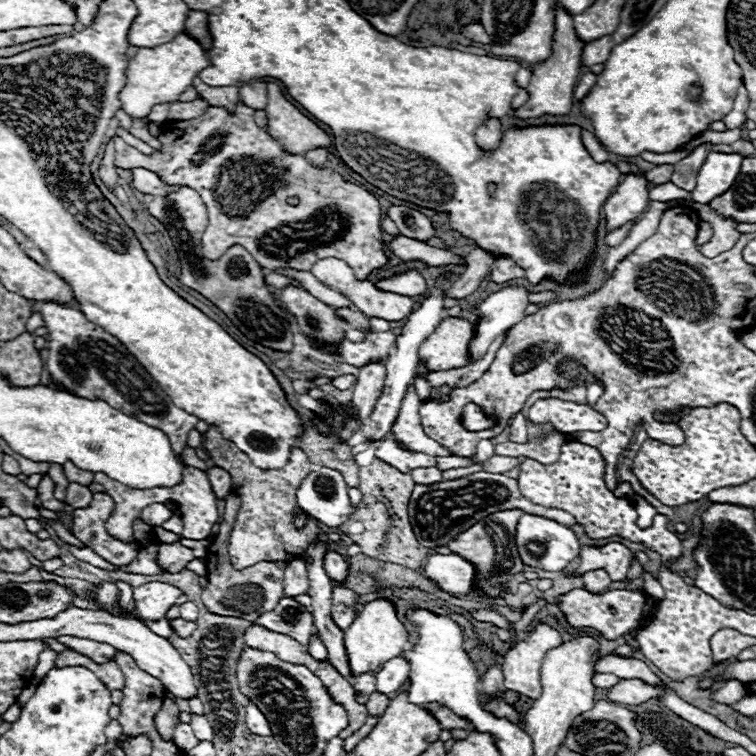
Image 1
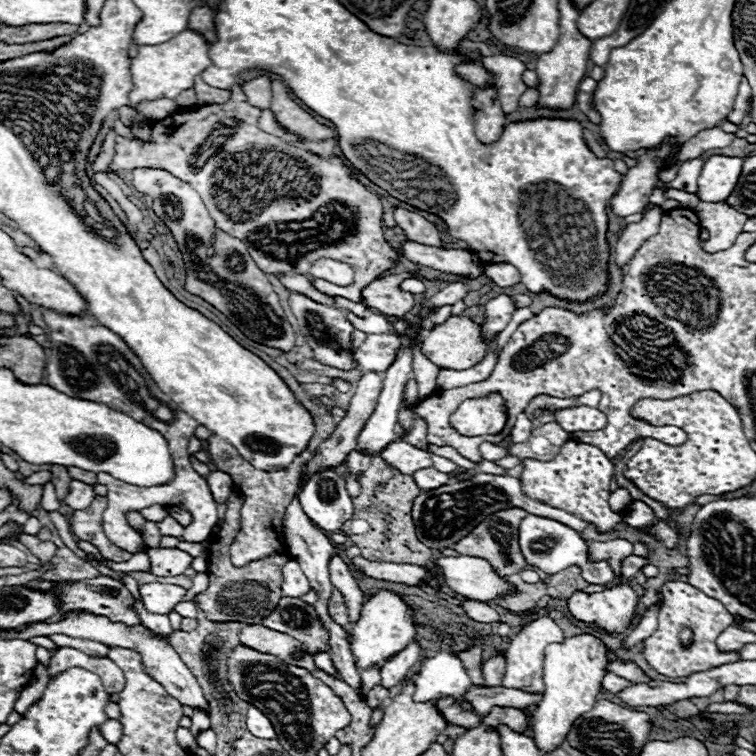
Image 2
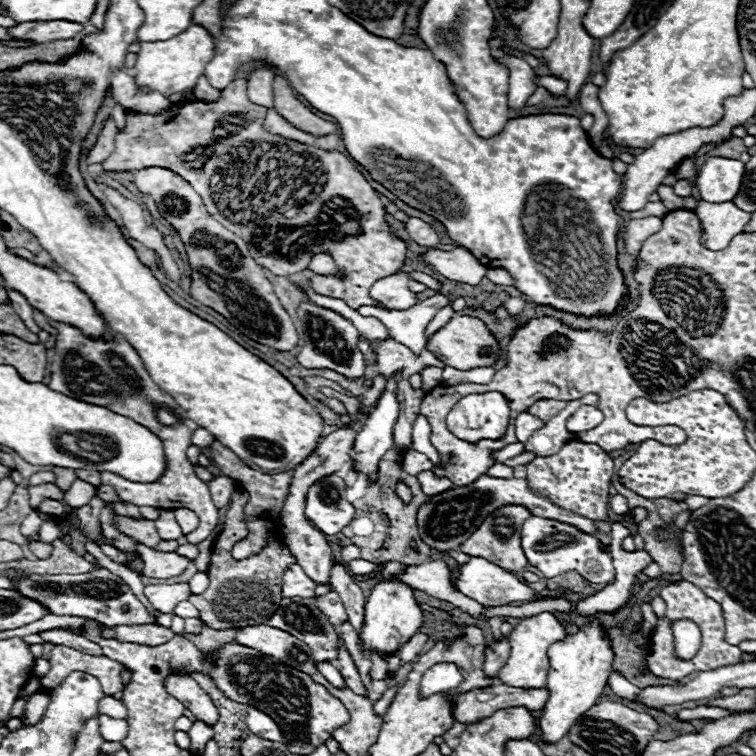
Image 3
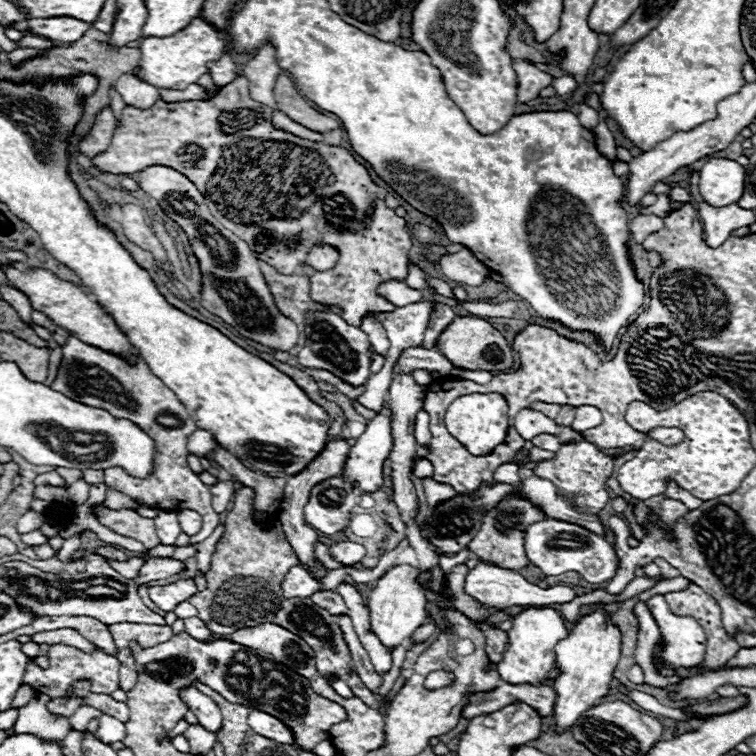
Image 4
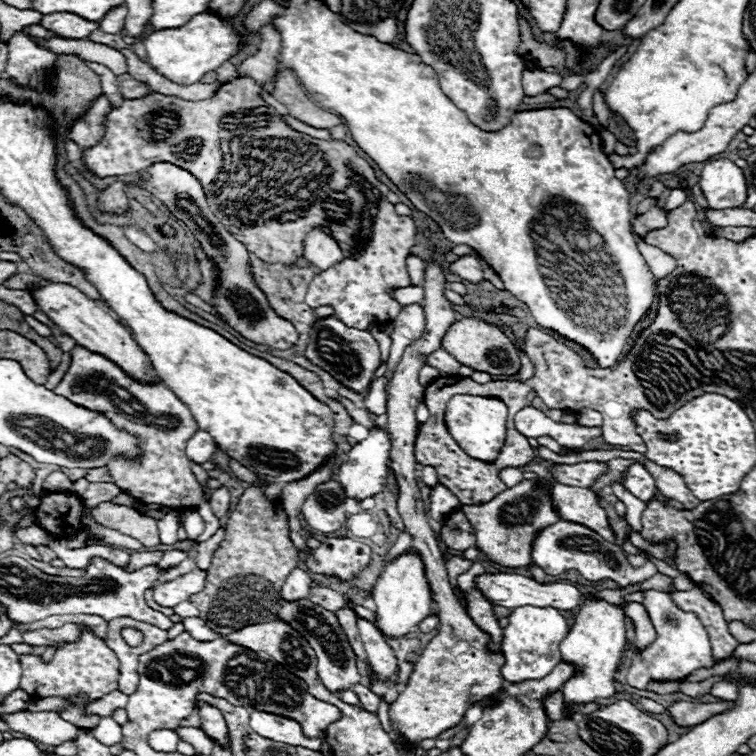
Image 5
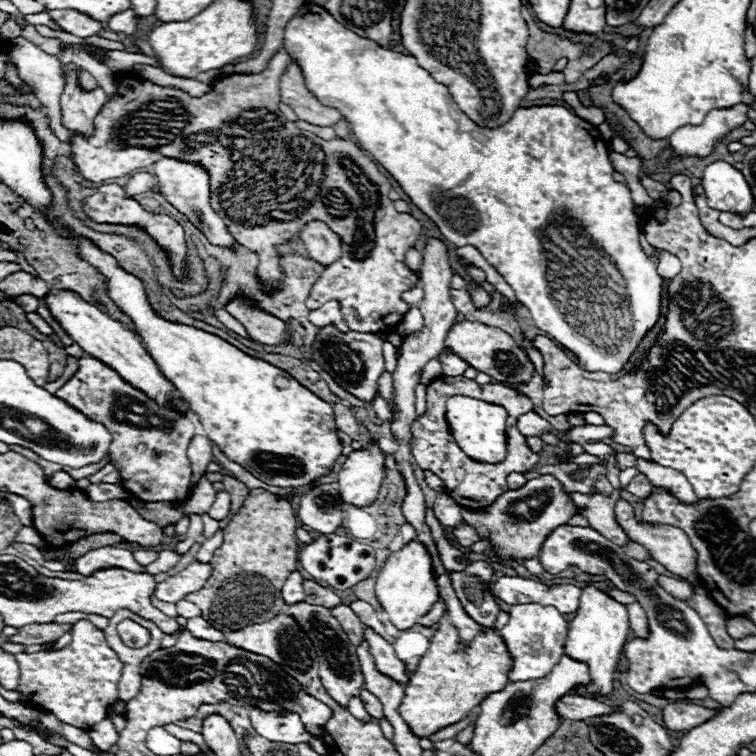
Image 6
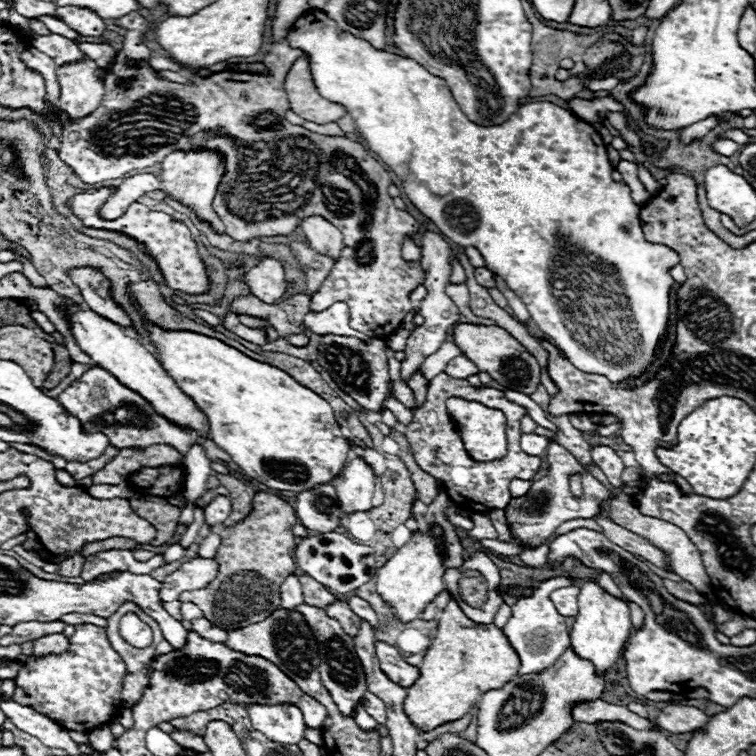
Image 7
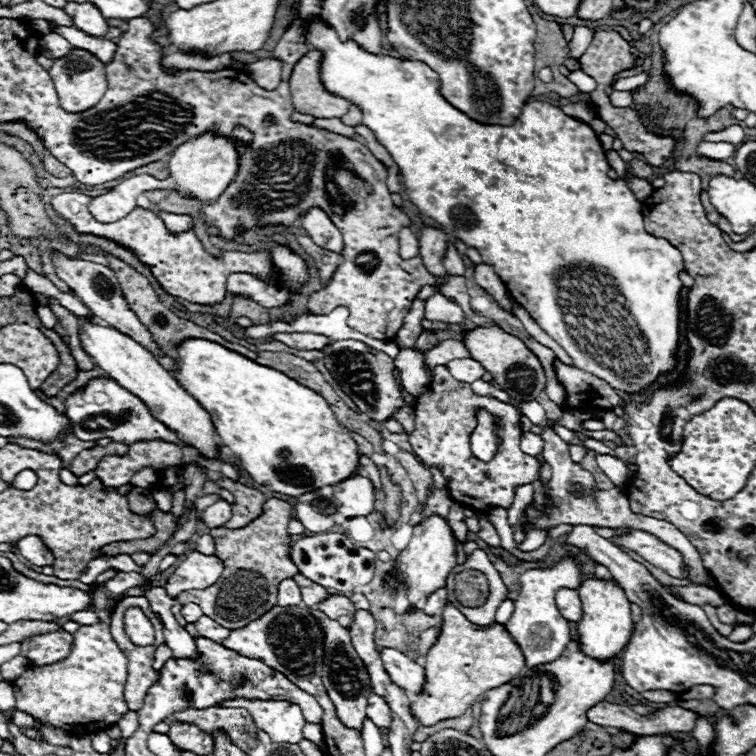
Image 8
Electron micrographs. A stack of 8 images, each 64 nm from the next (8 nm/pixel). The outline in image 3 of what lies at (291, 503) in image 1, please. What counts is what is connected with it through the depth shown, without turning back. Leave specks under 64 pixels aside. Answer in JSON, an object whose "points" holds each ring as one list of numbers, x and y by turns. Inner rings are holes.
{"points":[[214,440,210,444,210,458,226,476,230,476,232,480,238,482,236,486,240,490,246,490,248,496,250,496,246,506,244,506,244,518,246,518,246,526,248,526,248,536,244,540,240,540,238,544,234,544,234,548,232,548,232,556,236,560,244,560,244,558,248,558,252,554,258,554,266,546,268,534,278,530,280,512,282,512,282,506,284,506,286,496,290,492,290,480,292,480,294,470,288,470,288,472,282,472,282,474,262,474,262,472,256,472,246,462,242,462,230,448,220,444,218,440]]}

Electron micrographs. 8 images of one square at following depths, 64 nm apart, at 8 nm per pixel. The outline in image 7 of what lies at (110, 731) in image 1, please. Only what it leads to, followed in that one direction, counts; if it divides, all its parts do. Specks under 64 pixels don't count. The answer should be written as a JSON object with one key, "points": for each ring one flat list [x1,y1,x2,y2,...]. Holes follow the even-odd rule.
{"points":[[100,724,98,728,94,728,94,730,90,730,88,732,88,738,90,738,90,744,98,750,98,752,106,752,106,750,110,750,112,746,114,746,114,736,112,736,112,732,110,732,110,724]]}

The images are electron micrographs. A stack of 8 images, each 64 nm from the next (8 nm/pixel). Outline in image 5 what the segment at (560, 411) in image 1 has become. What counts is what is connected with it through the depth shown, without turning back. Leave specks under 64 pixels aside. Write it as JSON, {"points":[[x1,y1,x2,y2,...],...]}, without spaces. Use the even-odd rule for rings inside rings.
{"points":[[582,408,576,412,576,424,580,426,602,426,602,414,592,408]]}

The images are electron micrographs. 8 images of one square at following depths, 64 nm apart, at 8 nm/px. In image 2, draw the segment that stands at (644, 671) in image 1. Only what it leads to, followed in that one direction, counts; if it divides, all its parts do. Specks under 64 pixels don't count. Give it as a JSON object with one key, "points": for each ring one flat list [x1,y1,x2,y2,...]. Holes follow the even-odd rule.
{"points":[[614,660,614,662,608,662,606,664,606,670,608,672,614,672,616,676,620,678,626,678,630,682,638,682,638,680,650,680,650,676,646,676,646,672,642,668,638,668,634,662,628,662,628,660]]}

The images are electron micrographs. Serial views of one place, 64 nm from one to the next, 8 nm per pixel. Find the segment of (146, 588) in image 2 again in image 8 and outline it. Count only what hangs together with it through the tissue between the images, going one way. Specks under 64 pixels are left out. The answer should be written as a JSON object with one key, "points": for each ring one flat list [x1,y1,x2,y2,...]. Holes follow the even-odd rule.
{"points":[[190,552,188,558,168,578,164,588,170,598,176,598,184,590,204,590,218,580,222,568,224,564,216,556]]}

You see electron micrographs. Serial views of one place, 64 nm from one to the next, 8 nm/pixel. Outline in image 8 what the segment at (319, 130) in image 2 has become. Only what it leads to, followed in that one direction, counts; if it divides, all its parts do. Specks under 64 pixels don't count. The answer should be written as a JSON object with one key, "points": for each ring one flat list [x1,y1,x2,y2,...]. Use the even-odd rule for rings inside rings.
{"points":[[310,50,306,56,302,56,288,80,290,92,292,92,292,104,296,112,310,114,314,118,342,118,350,102,330,96,318,78,320,68,320,52]]}

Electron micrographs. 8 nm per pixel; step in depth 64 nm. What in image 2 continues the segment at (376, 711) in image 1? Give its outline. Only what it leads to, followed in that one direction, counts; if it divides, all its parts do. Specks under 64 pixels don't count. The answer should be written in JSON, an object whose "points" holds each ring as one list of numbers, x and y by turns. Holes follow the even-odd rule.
{"points":[[380,684,376,688,372,688,368,694,366,694,366,702,372,710,376,708,386,708,390,704,390,696,388,696,388,690,382,688]]}

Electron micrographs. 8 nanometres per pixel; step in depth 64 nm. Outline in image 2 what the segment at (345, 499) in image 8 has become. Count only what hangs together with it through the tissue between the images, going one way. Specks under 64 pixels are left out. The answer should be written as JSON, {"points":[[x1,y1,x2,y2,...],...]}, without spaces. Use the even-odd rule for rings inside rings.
{"points":[[402,340,402,348,396,354,396,360,392,362,392,366,388,368,388,372,384,372,384,386,378,398,378,404,370,416,370,420,366,422,366,426,362,428,360,436,358,436,358,446,364,452,380,452,386,444,390,444,392,440,398,440,396,434,396,426,398,426,398,412,402,406,402,396,404,396,404,388,406,382,410,380,410,372,412,372,412,364,414,364,414,354,412,354,412,346,410,340]]}

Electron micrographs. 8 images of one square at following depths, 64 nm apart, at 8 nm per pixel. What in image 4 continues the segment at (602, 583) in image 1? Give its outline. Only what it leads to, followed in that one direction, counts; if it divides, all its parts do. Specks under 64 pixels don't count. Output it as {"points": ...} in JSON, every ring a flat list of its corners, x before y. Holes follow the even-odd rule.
{"points":[[540,520,526,528,524,534,524,548,530,564,538,566,546,576,558,576,564,572,578,572,584,580,592,584,602,584,614,578,618,558,612,548,602,536,594,536,576,524,566,524,562,520]]}

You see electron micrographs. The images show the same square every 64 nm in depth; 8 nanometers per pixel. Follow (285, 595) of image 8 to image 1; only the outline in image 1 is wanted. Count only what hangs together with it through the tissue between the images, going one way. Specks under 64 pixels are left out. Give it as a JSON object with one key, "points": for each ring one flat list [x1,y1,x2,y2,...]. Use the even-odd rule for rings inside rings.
{"points":[[296,558,292,560,290,564,286,564,286,596,294,598,294,596,300,596,300,594,306,594,310,584,308,584,308,568,306,568,306,562]]}

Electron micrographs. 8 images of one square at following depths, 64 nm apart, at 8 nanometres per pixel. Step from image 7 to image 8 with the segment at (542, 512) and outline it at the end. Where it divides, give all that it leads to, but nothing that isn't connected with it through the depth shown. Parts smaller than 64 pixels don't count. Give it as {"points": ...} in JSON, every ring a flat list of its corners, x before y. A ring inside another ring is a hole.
{"points":[[544,428,542,432,542,438,544,438,544,450,542,450,542,458,550,464,552,468,552,478,544,482,544,494,548,500,554,502,554,506,546,506,546,512,540,514,534,504,530,504,526,510,524,510,524,520,530,528,536,528,536,530,552,530,554,526,558,524,588,524,588,526,604,526,604,528,626,528,626,530,644,530,644,532,650,532,654,534,658,540,662,540,664,544,668,544,670,548,678,550,682,556,684,556,684,564,686,564,686,570,688,570,688,580,692,584,700,584,700,586,708,586,708,574,702,566,702,558,700,558,700,552,690,544,690,540,686,536,682,536,682,532,670,524,670,522,664,522,664,520,656,520,656,518,648,518,648,516,640,516,640,514,634,514,630,510,630,502,628,502,628,496,620,490,620,488,612,488,612,490,598,490,596,488,596,480,590,472,586,472,580,464,572,462,570,458,570,452,568,452,568,444,556,436,550,428],[580,482,584,486,584,496,576,498,574,492,572,492,572,484]]}

